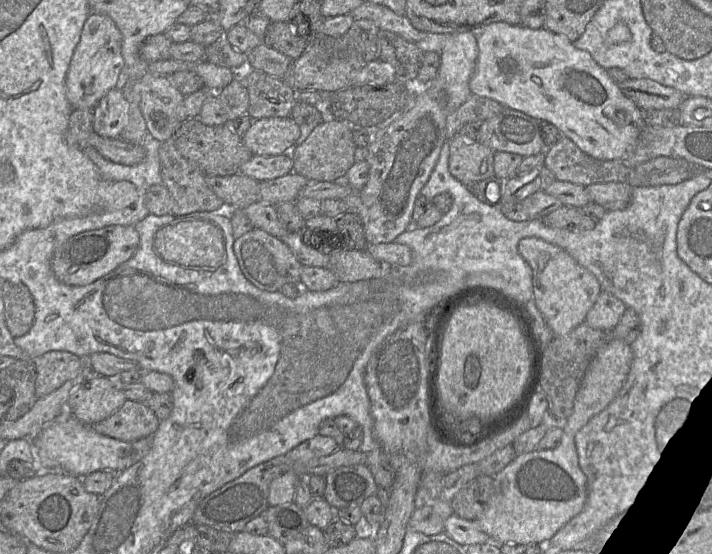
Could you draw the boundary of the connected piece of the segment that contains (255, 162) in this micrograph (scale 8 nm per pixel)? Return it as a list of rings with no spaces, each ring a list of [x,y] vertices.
[[[287,153],[274,156],[253,155],[239,169],[240,174],[252,177],[259,182],[282,177],[292,172],[294,172],[293,160]]]

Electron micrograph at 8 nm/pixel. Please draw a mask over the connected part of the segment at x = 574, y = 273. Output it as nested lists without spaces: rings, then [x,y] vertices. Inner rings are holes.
[[[540,238],[521,239],[518,251],[532,269],[533,298],[554,335],[566,335],[585,322],[587,313],[602,291],[596,276],[565,250]]]

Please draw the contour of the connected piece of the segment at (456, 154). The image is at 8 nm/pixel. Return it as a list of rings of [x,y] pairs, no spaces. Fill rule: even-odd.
[[[460,134],[449,141],[449,172],[462,184],[481,181],[494,175],[494,153],[488,146]]]

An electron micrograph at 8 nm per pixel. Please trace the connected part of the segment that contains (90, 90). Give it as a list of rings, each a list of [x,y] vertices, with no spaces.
[[[91,12],[83,25],[65,80],[73,110],[94,109],[111,89],[119,87],[124,78],[121,47],[122,35],[115,22],[105,14]]]

